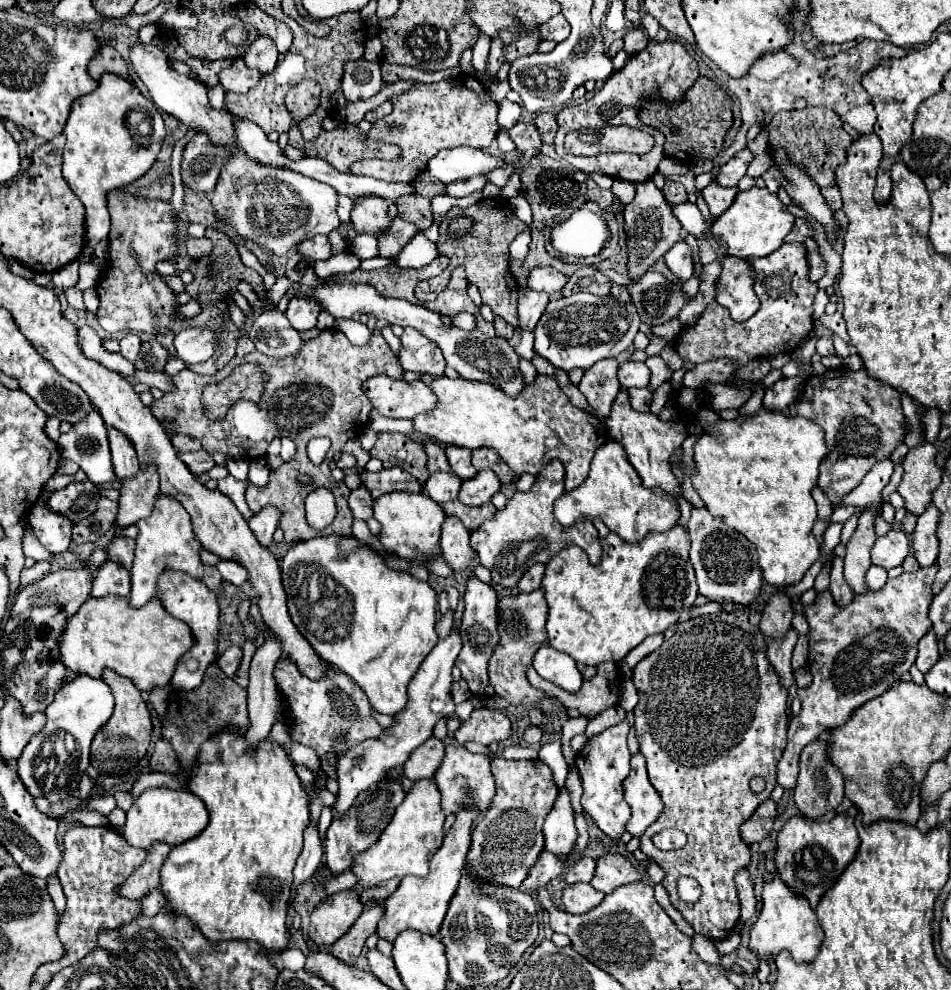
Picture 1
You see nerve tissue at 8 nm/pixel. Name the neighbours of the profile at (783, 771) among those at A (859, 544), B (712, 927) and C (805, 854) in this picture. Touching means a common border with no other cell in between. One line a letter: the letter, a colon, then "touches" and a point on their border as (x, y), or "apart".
A: touches (862, 593)
B: touches (783, 749)
C: apart

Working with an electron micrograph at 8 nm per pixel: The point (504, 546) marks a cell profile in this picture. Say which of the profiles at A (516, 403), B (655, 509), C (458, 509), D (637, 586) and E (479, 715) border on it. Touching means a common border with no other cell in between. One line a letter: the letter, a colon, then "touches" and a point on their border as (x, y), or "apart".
A: touches (563, 468)
B: touches (559, 521)
C: touches (485, 521)
D: touches (587, 555)
E: apart

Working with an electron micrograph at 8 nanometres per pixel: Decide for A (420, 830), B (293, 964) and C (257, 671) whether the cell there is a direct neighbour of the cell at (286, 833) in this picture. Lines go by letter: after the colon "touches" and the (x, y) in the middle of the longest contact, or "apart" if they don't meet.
A: apart
B: touches (280, 952)
C: touches (249, 745)

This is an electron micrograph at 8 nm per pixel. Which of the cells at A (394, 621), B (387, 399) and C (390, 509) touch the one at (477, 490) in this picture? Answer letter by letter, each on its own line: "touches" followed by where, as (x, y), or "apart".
A: apart
B: apart
C: apart

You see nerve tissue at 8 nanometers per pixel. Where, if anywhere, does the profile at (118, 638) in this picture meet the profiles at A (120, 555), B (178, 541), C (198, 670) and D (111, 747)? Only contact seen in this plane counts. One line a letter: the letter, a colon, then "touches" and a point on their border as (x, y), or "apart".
A: apart
B: touches (141, 605)
C: touches (187, 626)
D: touches (125, 678)

